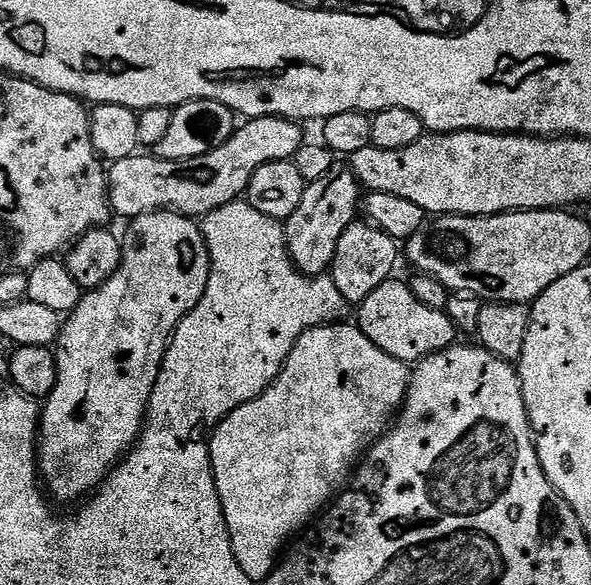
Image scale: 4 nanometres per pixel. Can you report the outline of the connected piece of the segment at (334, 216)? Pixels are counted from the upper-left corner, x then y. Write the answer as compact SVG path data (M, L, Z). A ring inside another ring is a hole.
M335 165L328 173L324 173L324 177L320 177L320 181L307 186L296 213L292 213L292 217L284 223L290 259L303 275L324 275L333 268L336 245L340 245L344 229L356 221L357 215L354 214L357 211L359 214L363 199L364 189L346 165Z

